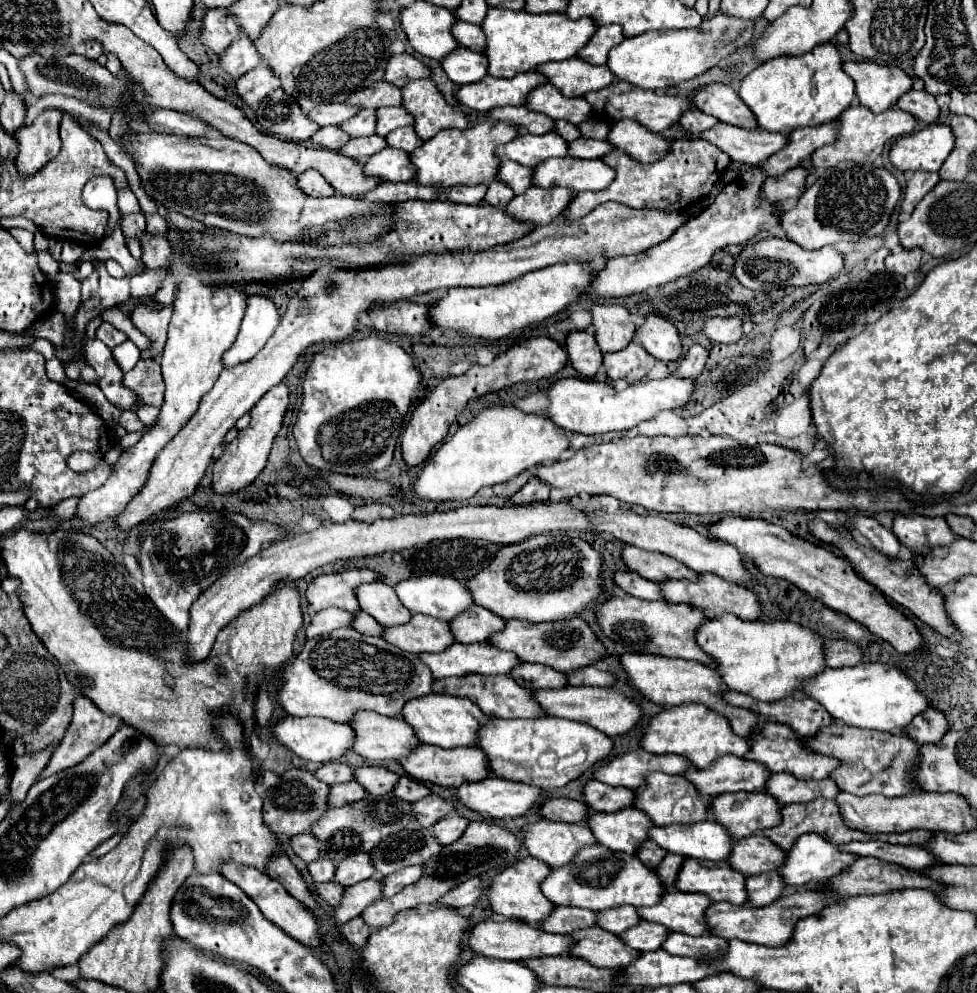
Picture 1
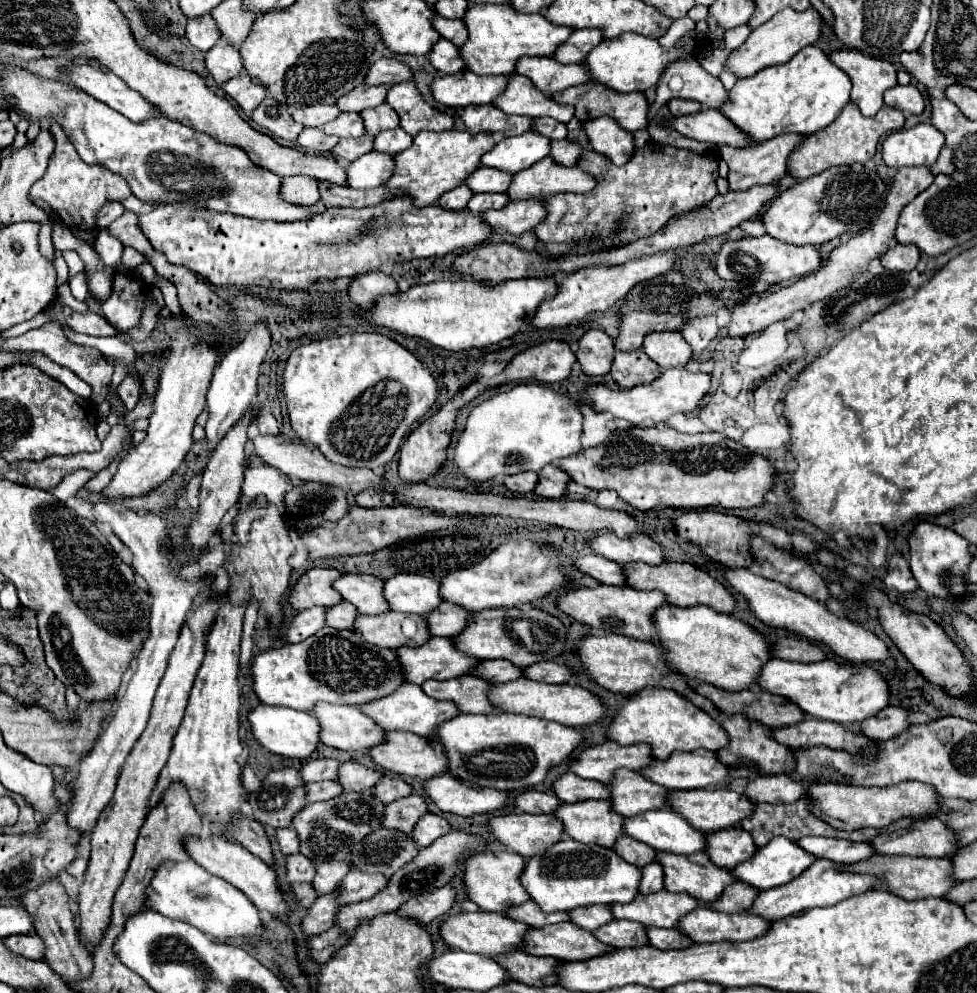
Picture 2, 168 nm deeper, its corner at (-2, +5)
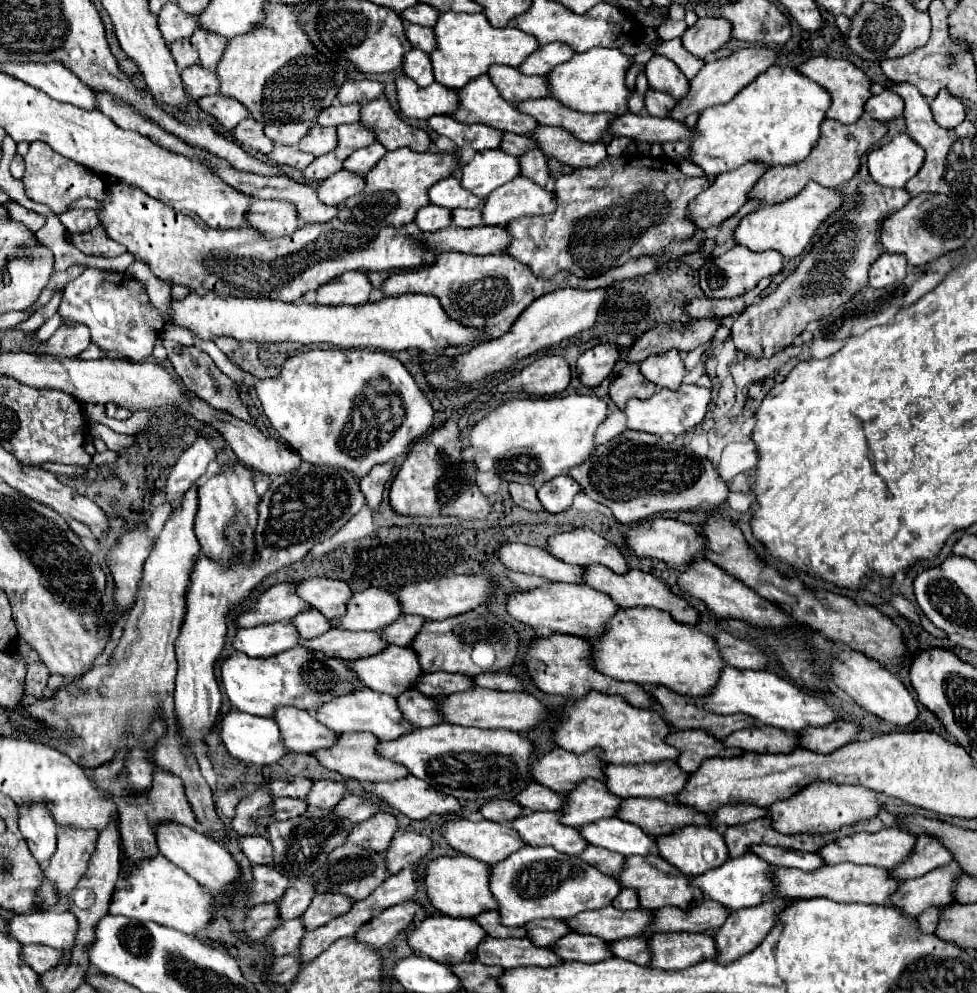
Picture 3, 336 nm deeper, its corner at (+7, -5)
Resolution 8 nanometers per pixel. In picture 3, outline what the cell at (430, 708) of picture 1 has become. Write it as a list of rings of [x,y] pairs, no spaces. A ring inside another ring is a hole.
[[[357,688],[345,696],[335,696],[335,700],[329,700],[321,704],[321,708],[315,708],[313,716],[333,732],[369,732],[377,736],[377,740],[395,740],[407,732],[413,732],[413,726],[403,720],[397,708],[397,700],[369,688]]]

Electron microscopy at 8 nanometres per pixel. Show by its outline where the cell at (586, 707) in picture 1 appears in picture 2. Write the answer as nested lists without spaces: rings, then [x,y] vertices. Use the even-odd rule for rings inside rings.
[[[520,678],[506,684],[494,684],[494,688],[490,690],[490,700],[496,706],[500,706],[504,712],[518,712],[518,714],[554,720],[554,722],[560,722],[566,726],[578,726],[578,728],[600,722],[606,712],[604,702],[582,686],[544,684],[544,682],[534,682],[528,678]]]

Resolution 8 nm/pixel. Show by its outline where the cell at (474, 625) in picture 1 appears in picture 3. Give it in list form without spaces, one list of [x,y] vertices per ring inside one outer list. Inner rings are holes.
[[[399,616],[393,624],[389,624],[389,628],[383,628],[379,634],[385,642],[395,644],[395,646],[409,646],[411,640],[415,638],[417,630],[425,624],[425,620],[421,616]]]

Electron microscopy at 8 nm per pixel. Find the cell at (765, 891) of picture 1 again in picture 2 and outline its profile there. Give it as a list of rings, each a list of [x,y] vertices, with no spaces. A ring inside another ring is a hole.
[[[734,882],[722,892],[720,900],[708,906],[720,912],[744,912],[754,904],[756,896],[758,890],[750,890],[750,886],[744,886],[744,882]]]

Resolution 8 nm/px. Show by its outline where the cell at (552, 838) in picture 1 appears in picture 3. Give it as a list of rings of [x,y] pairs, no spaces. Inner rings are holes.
[[[465,818],[445,822],[441,826],[441,836],[447,840],[451,848],[457,852],[477,858],[485,864],[497,864],[505,860],[505,856],[513,854],[525,842],[521,842],[519,834],[513,828],[497,822],[471,822]]]

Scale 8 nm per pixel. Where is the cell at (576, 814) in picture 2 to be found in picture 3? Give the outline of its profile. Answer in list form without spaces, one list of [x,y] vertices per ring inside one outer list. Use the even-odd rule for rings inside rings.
[[[525,812],[511,822],[511,828],[529,846],[551,846],[557,852],[579,856],[587,846],[579,832],[559,822],[561,812]]]

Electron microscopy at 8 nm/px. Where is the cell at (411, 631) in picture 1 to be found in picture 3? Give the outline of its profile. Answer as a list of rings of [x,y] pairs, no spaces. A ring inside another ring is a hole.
[[[331,628],[313,640],[299,640],[299,646],[305,646],[313,652],[319,650],[325,656],[333,656],[339,660],[357,660],[373,656],[375,652],[387,648],[387,644],[377,634],[379,632],[349,632]]]

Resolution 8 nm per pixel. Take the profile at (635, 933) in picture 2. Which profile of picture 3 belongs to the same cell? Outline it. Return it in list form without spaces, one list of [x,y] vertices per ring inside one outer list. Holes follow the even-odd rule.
[[[565,934],[557,944],[551,944],[553,952],[561,956],[563,962],[601,962],[611,956],[607,944],[595,936],[583,936],[583,934]]]

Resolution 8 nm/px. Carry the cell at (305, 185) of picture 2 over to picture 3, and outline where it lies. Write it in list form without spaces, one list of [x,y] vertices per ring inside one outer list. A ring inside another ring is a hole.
[[[253,200],[245,216],[249,226],[269,240],[297,230],[297,210],[283,200]]]

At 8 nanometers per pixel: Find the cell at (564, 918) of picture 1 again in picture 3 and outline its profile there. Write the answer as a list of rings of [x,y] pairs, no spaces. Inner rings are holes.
[[[489,910],[489,912],[481,912],[481,916],[475,918],[477,924],[485,930],[487,936],[491,938],[523,938],[525,936],[525,930],[523,928],[505,928],[497,916],[495,910]]]

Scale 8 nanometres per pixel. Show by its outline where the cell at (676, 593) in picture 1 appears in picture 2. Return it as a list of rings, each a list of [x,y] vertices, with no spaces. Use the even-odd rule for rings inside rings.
[[[636,562],[636,564],[624,566],[624,572],[626,572],[632,588],[636,588],[636,590],[662,590],[666,594],[668,602],[674,606],[692,608],[692,606],[706,604],[706,606],[712,606],[714,610],[726,612],[726,614],[732,614],[738,606],[736,598],[722,582],[712,578],[704,568],[692,566],[688,562],[664,562],[658,566],[648,566],[648,564]]]

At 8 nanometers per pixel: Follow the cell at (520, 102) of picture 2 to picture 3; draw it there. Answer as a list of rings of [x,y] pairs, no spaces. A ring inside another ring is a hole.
[[[477,76],[477,80],[469,80],[469,84],[465,84],[465,88],[461,88],[461,92],[459,92],[457,110],[449,116],[455,118],[457,122],[463,122],[463,124],[477,122],[477,124],[493,126],[501,132],[515,132],[515,134],[527,134],[527,132],[537,128],[537,122],[531,116],[519,112],[517,108],[513,108],[513,104],[509,104],[501,98],[497,88],[491,84],[489,76]]]

